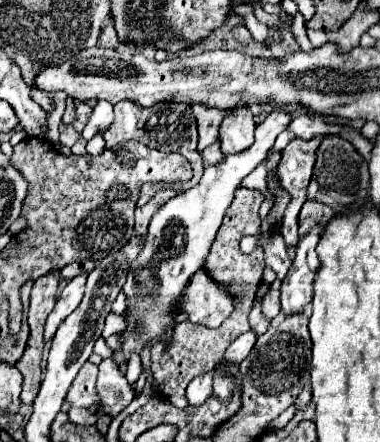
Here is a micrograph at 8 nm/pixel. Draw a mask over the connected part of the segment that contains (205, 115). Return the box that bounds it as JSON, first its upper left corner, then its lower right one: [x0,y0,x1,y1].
[190,103,226,151]

